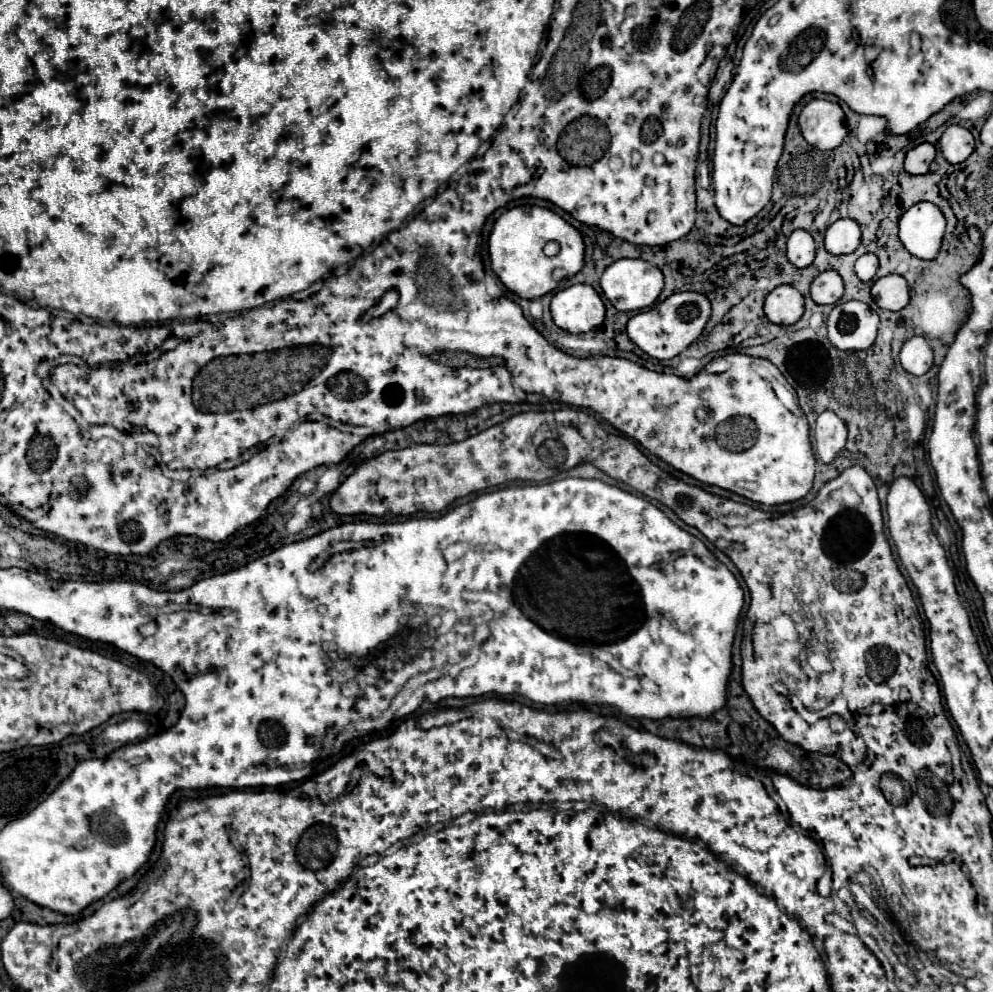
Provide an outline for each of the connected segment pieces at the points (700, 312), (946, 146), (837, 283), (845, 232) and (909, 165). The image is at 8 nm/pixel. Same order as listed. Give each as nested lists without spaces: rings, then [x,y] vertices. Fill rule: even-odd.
[[[673,293],[665,301],[657,303],[649,311],[641,311],[627,321],[627,335],[629,339],[647,355],[655,359],[673,359],[681,351],[685,351],[701,333],[711,315],[711,305],[705,295],[701,293]]]
[[[949,125],[939,141],[941,145],[941,153],[943,157],[949,161],[949,163],[963,163],[971,153],[973,153],[973,147],[975,147],[975,139],[973,135],[965,129],[965,127],[959,127],[959,125]]]
[[[825,271],[811,283],[811,299],[817,305],[835,305],[843,295],[843,281],[837,271]]]
[[[839,219],[825,231],[825,249],[831,255],[847,255],[859,247],[861,231],[851,219]]]
[[[921,143],[907,153],[905,171],[909,175],[925,175],[933,159],[935,159],[935,147],[931,143]]]

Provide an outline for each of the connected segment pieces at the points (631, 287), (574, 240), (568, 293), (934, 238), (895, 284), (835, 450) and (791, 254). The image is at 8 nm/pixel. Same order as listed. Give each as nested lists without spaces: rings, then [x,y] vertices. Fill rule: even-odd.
[[[619,259],[603,271],[601,289],[617,311],[639,311],[657,301],[663,273],[643,259]]]
[[[513,207],[497,217],[489,235],[491,269],[501,283],[521,299],[537,299],[551,293],[557,287],[557,281],[551,277],[555,269],[565,269],[567,277],[579,273],[583,267],[583,251],[581,233],[545,207]],[[549,241],[561,245],[561,251],[555,257],[547,257],[543,253],[543,247]]]
[[[571,285],[551,299],[551,317],[557,327],[569,333],[585,333],[605,317],[605,305],[591,285]]]
[[[917,203],[899,219],[903,247],[919,259],[935,259],[945,233],[945,217],[933,203]]]
[[[887,275],[873,283],[871,295],[879,309],[901,311],[909,303],[907,281],[901,275]]]
[[[823,411],[817,417],[815,425],[817,458],[824,463],[830,463],[845,449],[845,441],[847,441],[845,423],[833,411]]]
[[[797,229],[797,231],[791,233],[791,237],[787,239],[787,259],[789,259],[791,265],[795,265],[799,269],[813,263],[813,259],[815,259],[815,241],[807,231]]]

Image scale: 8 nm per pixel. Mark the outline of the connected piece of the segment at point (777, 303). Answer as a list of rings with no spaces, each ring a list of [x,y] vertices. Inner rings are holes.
[[[779,285],[765,297],[765,315],[775,325],[793,325],[803,315],[803,297],[791,285]]]

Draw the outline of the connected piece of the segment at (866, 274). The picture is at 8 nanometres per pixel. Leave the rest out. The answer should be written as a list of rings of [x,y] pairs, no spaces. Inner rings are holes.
[[[873,253],[861,255],[857,259],[857,263],[855,263],[855,273],[857,273],[857,277],[861,281],[871,281],[875,277],[877,269],[879,269],[879,261],[877,261],[877,257]]]

